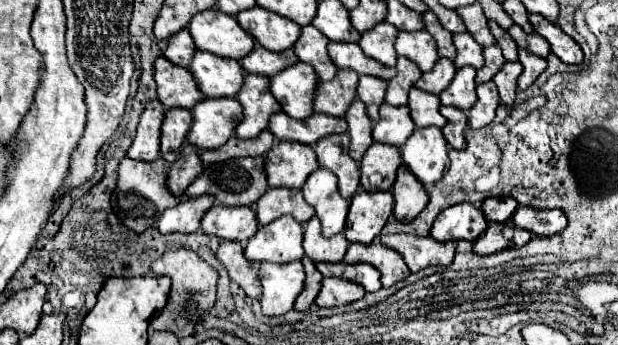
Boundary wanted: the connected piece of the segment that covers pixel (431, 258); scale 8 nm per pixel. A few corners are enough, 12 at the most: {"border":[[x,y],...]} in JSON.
{"border":[[389,234],[379,238],[397,250],[411,272],[449,266],[457,242],[431,236]]}

